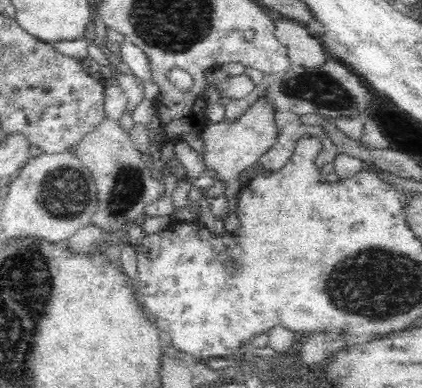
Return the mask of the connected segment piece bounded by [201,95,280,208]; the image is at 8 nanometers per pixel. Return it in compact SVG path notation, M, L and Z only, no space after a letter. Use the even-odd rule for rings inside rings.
M264 95L251 98L251 105L244 116L240 116L234 122L223 121L218 124L211 124L204 126L202 132L202 141L204 142L204 149L206 149L206 166L216 170L218 176L226 182L224 196L230 200L230 204L236 208L239 194L241 191L242 182L240 182L240 174L254 167L260 158L275 146L278 139L280 129L275 122L275 109L268 99L264 99Z

